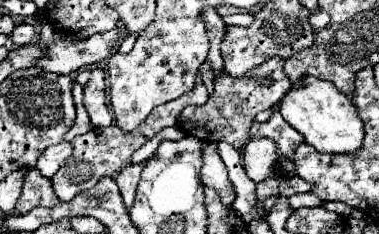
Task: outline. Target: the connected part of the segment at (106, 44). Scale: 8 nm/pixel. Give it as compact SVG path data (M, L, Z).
M42 17L42 21L44 23L40 31L40 41L48 45L48 53L44 59L38 61L36 67L42 67L58 75L70 75L80 67L88 67L106 59L108 55L112 55L116 41L120 37L120 31L112 29L82 41L72 41L68 37L58 35L46 17Z

